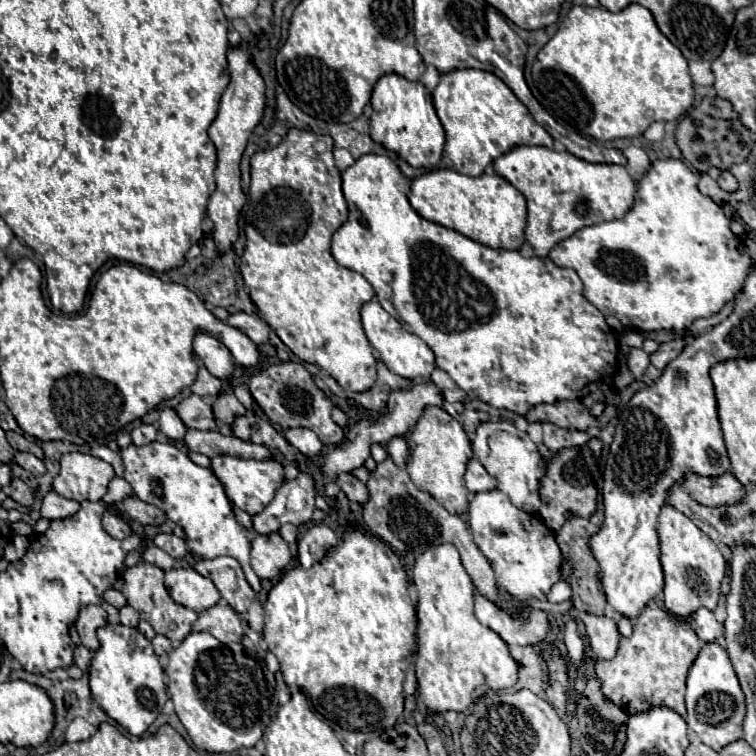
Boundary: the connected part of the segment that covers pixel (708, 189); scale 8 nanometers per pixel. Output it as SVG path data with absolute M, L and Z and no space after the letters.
M703 173L701 179L699 179L699 191L705 193L705 195L709 195L709 197L711 197L715 203L719 203L719 205L723 205L723 203L729 201L729 193L723 191L723 189L717 185L717 181L711 179L707 173Z

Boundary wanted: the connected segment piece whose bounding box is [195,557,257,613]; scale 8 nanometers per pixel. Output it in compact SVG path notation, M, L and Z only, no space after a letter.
M217 557L217 559L199 559L195 569L211 579L221 593L221 597L229 603L237 613L247 613L249 605L255 601L255 591L247 583L239 561L233 557Z

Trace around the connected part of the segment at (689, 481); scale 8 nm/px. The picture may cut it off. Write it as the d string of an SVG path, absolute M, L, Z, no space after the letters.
M725 473L719 477L701 477L701 475L689 475L683 481L683 487L691 493L695 501L707 507L719 507L719 505L731 505L737 503L743 495L743 485L733 477L733 473Z

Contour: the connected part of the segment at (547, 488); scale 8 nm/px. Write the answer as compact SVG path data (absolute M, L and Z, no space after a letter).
M593 437L583 447L559 451L555 455L555 459L547 463L547 475L541 479L541 491L539 491L541 501L543 501L539 517L549 529L557 531L571 517L587 517L589 519L595 513L595 509L597 509L597 487L593 483L591 471L593 471L593 467L597 467L601 447L603 447L601 439Z

